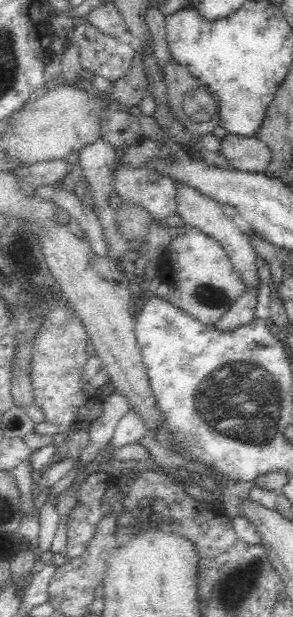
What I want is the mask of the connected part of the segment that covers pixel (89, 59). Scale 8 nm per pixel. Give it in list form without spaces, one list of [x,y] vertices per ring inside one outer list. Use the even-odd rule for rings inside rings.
[[[77,22],[69,41],[77,46],[80,66],[90,70],[94,75],[103,76],[114,82],[122,78],[133,65],[135,45],[127,36],[115,37],[103,33],[92,23]]]

